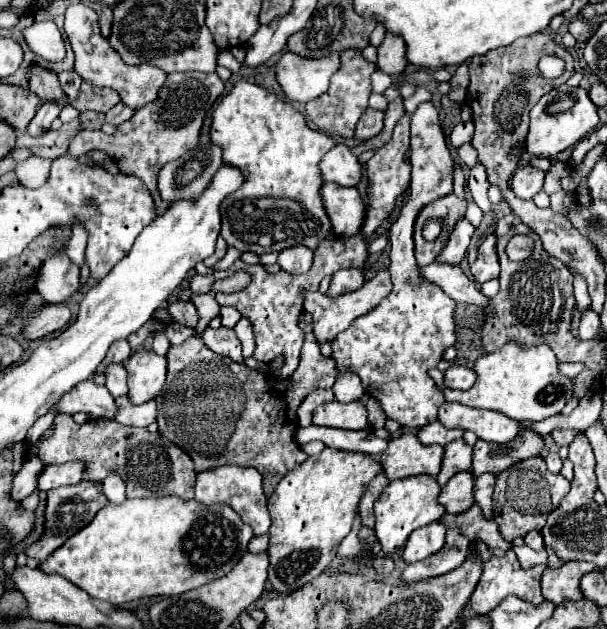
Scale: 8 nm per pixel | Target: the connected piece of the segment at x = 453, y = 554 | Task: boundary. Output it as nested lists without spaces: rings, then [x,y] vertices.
[[[448,530],[444,548],[422,562],[408,564],[404,568],[404,572],[400,574],[400,582],[412,584],[418,580],[436,578],[436,576],[452,572],[454,568],[458,568],[466,560],[468,548],[470,548],[470,540],[464,538],[464,534],[460,534],[460,530]]]

